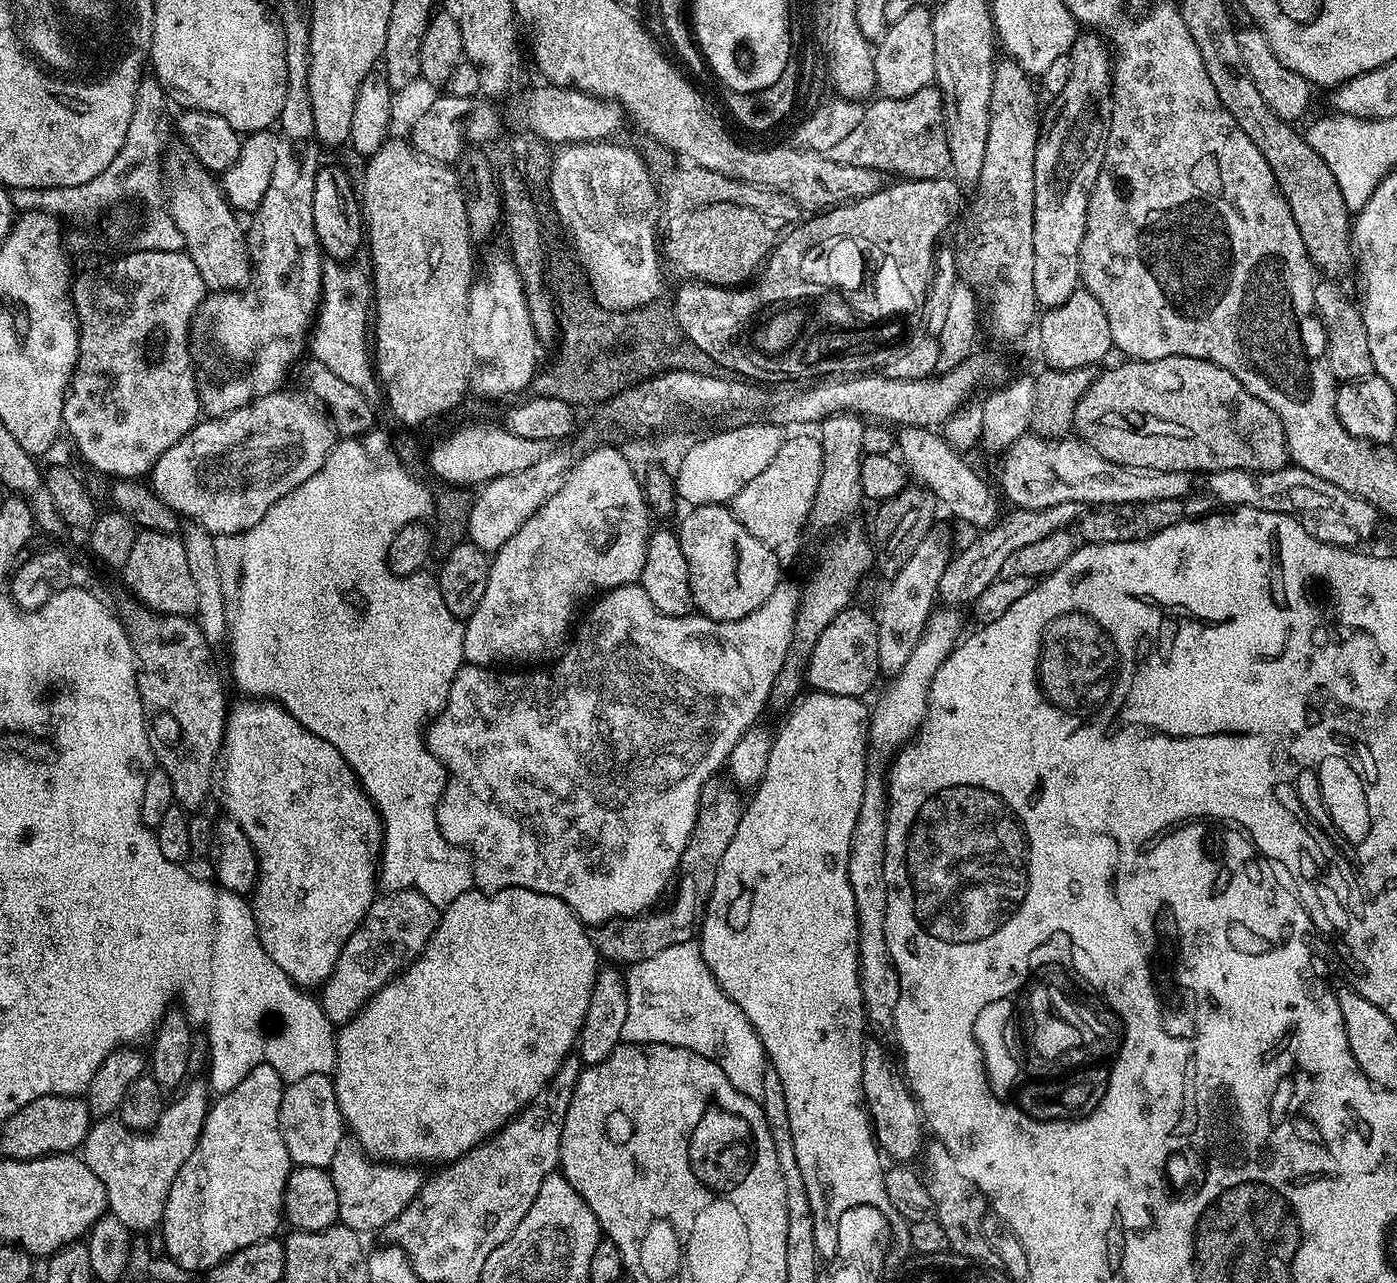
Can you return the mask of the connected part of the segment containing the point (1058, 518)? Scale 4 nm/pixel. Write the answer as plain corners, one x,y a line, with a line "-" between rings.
1058,502
1058,506
1046,506
1042,510
1033,508
1016,508
1008,517
1005,515
999,519
991,528
976,534
976,537
964,548
960,557
953,559
942,574
939,603
944,606
970,606
990,586
990,582
1000,579
1002,565
1006,558
1014,554
1014,550
1022,550
1022,546
1031,546
1046,538
1051,532
1063,532
1071,529
1085,515
1085,505
1078,502

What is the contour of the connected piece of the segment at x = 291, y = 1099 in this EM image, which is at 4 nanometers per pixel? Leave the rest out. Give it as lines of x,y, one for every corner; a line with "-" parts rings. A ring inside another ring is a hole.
306,1074
306,1078
298,1078
298,1082
287,1085
278,1110
278,1126
282,1130
282,1142
286,1142
286,1154
290,1154
293,1165
331,1169
338,1142
342,1142
346,1135
333,1077

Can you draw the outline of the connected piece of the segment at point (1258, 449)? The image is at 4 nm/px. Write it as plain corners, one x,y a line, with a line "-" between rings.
1189,356
1129,359
1124,363
1128,364
1101,371
1086,394
1082,394
1072,415
1075,435
1095,448
1102,458
1131,468
1189,474
1222,470
1273,472
1289,463
1286,434
1280,419
1266,402
1247,392
1230,370
1209,360

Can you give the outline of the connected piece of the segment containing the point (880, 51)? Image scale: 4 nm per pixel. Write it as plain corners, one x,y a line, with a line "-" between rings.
917,2
914,10
907,12
898,22
888,25
884,37
875,45
876,87
887,99
909,99
923,88
933,87
936,76
932,13
931,7
924,8
923,3

